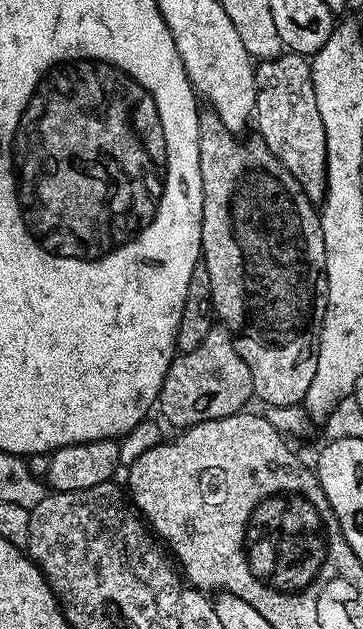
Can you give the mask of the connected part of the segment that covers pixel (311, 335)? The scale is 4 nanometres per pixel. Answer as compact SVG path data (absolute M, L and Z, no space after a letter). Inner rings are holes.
M209 110L199 111L197 124L197 150L200 157L200 178L202 179L202 255L201 263L206 265L208 274L212 278L212 298L214 299L214 315L220 321L221 327L226 328L234 337L234 345L244 358L248 370L252 374L254 383L254 396L270 404L271 409L293 408L301 405L312 385L312 378L317 371L318 342L322 334L322 319L326 313L326 251L324 250L324 230L321 229L321 218L315 205L300 190L300 186L288 170L274 157L272 150L260 138L254 140L238 140L235 133L227 130L220 122L215 112ZM218 244L230 244L234 248L234 258L238 263L238 284L230 289L222 288L222 264L224 258L218 252Z

